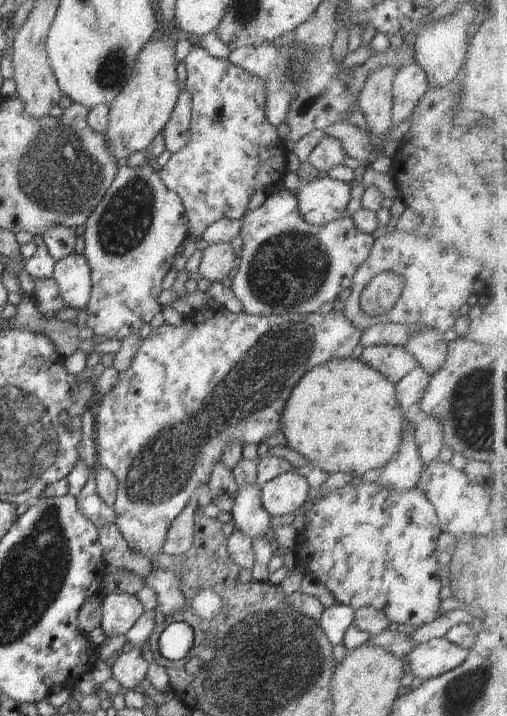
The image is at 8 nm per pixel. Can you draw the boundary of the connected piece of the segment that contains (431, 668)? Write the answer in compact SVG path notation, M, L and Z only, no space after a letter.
M432 639L416 645L405 657L406 671L423 681L454 670L468 658L469 650L448 642Z

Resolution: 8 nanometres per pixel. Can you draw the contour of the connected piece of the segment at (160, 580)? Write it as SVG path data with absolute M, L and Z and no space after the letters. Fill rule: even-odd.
M153 570L146 576L145 584L156 593L157 606L165 616L182 610L182 607L187 604L184 594L179 588L180 580L172 574L159 573Z

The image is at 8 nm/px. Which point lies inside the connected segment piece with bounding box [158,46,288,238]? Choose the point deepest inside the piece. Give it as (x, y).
(233, 151)

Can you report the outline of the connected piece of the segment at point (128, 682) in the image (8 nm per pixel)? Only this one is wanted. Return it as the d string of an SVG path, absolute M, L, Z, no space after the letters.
M134 646L129 652L120 654L113 663L111 667L113 678L127 690L140 689L140 682L147 678L148 663L141 650Z

